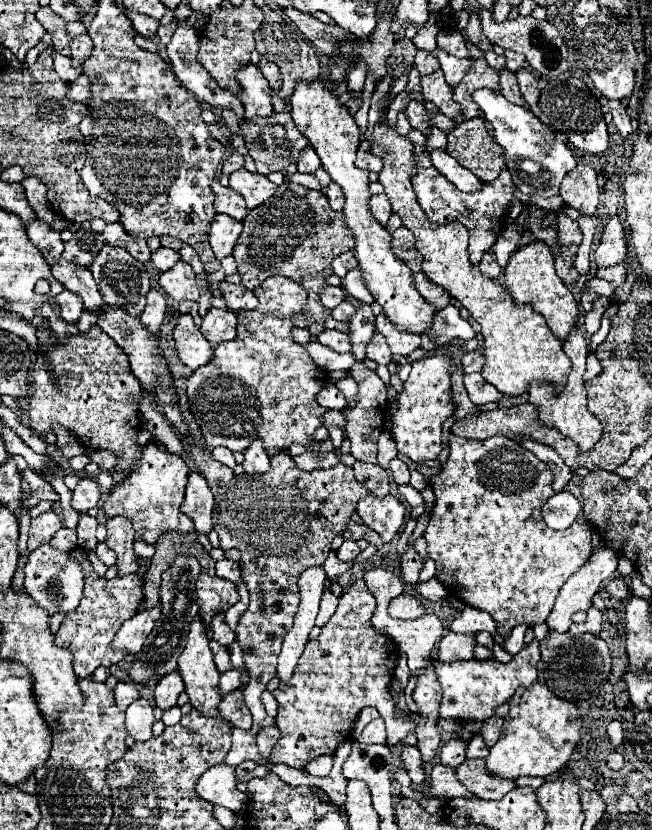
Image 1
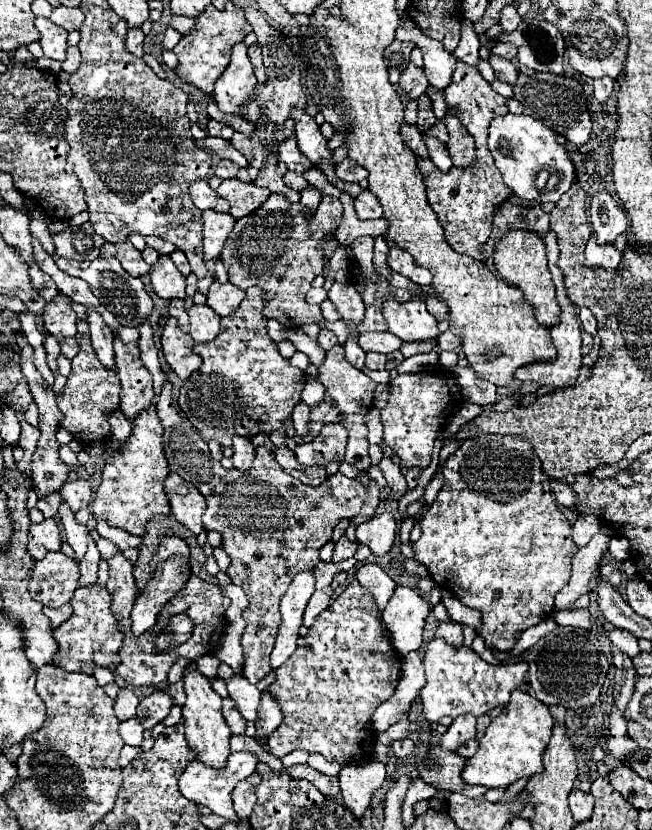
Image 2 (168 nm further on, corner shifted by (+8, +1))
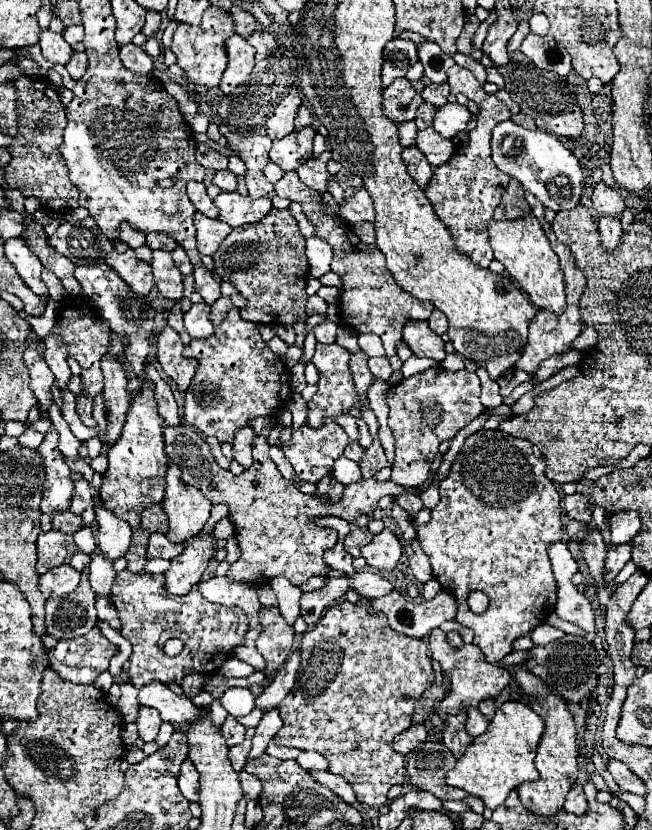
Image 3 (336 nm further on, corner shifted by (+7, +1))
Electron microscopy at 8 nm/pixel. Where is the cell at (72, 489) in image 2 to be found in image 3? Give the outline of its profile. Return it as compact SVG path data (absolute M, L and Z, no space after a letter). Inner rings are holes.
M82 479L82 481L76 481L74 485L74 497L72 497L72 505L70 505L70 511L74 511L76 515L80 515L86 507L92 505L92 495L90 495L90 485Z

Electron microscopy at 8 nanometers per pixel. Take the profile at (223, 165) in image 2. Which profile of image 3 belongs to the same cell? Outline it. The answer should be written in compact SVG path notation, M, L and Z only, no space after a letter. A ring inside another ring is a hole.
M228 169L218 171L214 175L214 185L218 185L222 191L234 191L236 189L236 175L230 173Z

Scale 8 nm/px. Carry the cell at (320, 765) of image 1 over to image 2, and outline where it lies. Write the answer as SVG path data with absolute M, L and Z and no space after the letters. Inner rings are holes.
M297 749L297 751L291 751L289 755L285 755L281 761L283 761L285 767L291 767L291 765L307 765L307 757L309 757L307 751Z

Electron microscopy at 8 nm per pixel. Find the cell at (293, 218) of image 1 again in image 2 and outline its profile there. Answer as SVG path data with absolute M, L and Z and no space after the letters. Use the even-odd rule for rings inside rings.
M271 193L269 199L267 199L257 211L253 211L253 215L245 215L245 217L237 219L233 231L229 233L229 239L225 241L225 247L223 247L219 259L221 259L223 265L227 267L229 283L233 283L233 285L239 287L239 289L247 289L247 287L251 287L251 285L259 285L259 287L263 287L263 291L269 293L269 297L267 297L267 305L265 305L265 309L263 309L267 319L277 319L277 321L279 321L281 325L285 325L285 327L301 327L301 325L309 325L309 323L317 323L317 325L321 325L321 323L325 321L325 319L321 317L321 309L319 309L317 305L309 305L309 303L305 301L305 295L307 295L307 291L311 289L311 281L313 281L317 275L321 275L323 265L325 265L325 253L323 253L323 249L321 249L321 241L323 241L325 237L335 237L335 231L337 231L337 227L341 225L341 221L343 221L343 207L341 207L341 201L335 199L335 197L323 197L321 203L319 203L319 207L317 207L317 211L305 211L305 205L303 205L303 203L293 203L293 201L289 201L285 195L273 195L273 193Z

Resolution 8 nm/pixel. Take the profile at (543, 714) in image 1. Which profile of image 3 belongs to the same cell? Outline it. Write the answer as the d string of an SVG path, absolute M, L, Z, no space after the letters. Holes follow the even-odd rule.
M506 701L492 717L488 729L472 741L472 745L466 749L462 759L458 759L454 769L446 773L446 783L474 797L482 797L484 805L494 811L506 801L512 789L516 789L524 781L538 779L534 755L542 733L544 723L538 715L534 715L530 707L520 701Z

